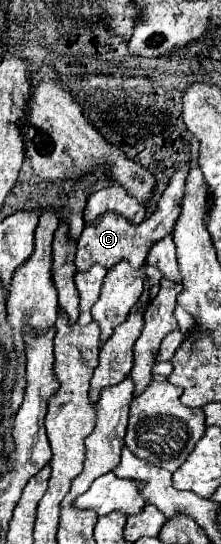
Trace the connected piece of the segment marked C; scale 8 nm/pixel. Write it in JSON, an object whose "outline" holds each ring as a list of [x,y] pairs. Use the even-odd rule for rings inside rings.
{"outline":[[[182,166],[182,170],[178,170],[178,172],[170,178],[170,184],[168,184],[168,188],[166,188],[164,194],[162,194],[162,200],[158,200],[154,218],[148,218],[148,220],[144,220],[142,224],[132,224],[132,222],[128,222],[126,218],[122,218],[122,216],[116,214],[116,212],[104,212],[104,214],[100,214],[94,222],[84,224],[84,230],[82,230],[82,234],[80,234],[80,238],[78,238],[78,244],[76,244],[74,266],[76,266],[78,270],[86,270],[86,268],[90,268],[90,264],[98,262],[98,264],[102,264],[104,268],[110,268],[110,266],[114,266],[120,258],[126,258],[134,268],[142,266],[142,264],[144,264],[142,256],[146,256],[148,246],[154,244],[156,240],[160,240],[162,236],[172,234],[174,220],[178,218],[178,204],[180,204],[180,200],[182,200],[182,180],[184,180],[184,178],[186,178],[186,166]]]}

